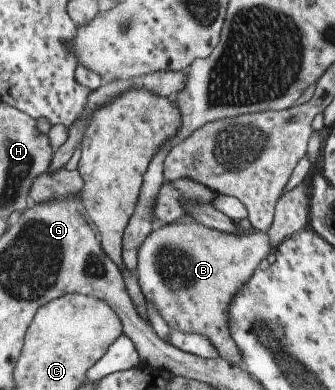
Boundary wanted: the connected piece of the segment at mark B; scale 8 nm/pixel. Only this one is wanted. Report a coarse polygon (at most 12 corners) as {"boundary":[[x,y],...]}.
{"boundary":[[151,230],[143,297],[241,368],[229,306],[271,250],[262,231]]}

